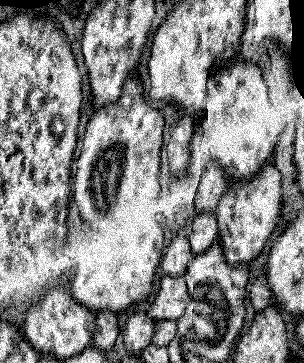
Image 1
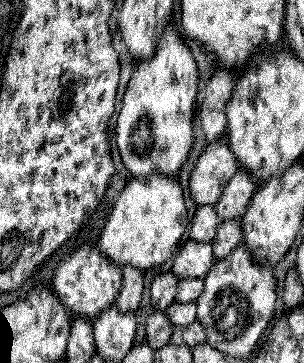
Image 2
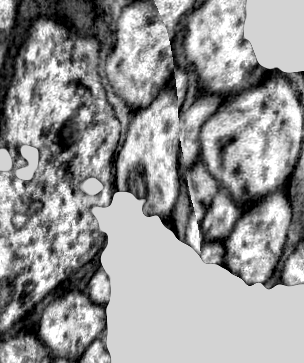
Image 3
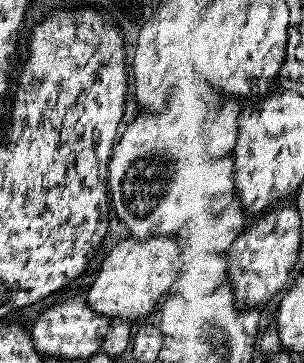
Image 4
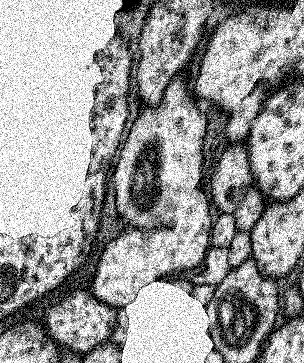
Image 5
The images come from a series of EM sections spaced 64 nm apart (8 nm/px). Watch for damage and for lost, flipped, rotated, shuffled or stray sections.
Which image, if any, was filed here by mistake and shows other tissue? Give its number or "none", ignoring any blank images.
none

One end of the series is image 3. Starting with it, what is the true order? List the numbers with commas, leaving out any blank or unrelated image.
3, 2, 5, 1, 4

